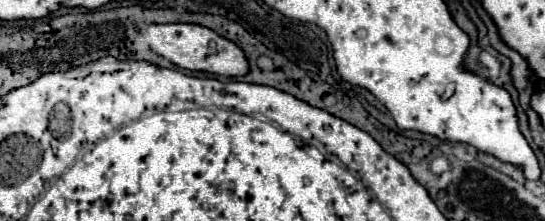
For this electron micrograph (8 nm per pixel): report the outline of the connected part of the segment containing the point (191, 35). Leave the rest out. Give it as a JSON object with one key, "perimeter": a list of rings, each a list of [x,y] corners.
{"perimeter":[[[169,23],[169,25],[149,25],[141,33],[143,41],[161,57],[171,61],[173,65],[187,69],[187,71],[203,71],[213,75],[225,75],[225,77],[243,77],[249,73],[249,63],[241,47],[237,47],[233,41],[217,35],[215,31],[201,27],[201,25],[187,25],[187,23]]]}

